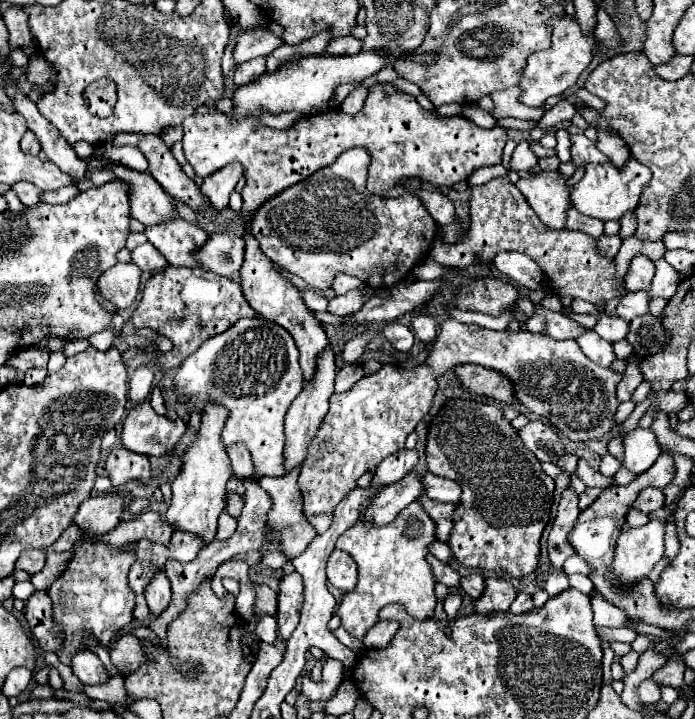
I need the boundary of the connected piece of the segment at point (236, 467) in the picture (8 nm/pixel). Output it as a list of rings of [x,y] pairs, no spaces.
[[[232,444],[228,448],[228,456],[230,456],[230,462],[232,462],[232,472],[236,476],[250,478],[254,474],[252,456],[250,456],[250,450],[244,444]]]

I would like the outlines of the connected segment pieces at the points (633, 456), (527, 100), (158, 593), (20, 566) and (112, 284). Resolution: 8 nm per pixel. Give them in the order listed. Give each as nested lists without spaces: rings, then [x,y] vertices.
[[[636,428],[624,438],[624,466],[632,474],[642,474],[646,468],[652,466],[652,460],[660,456],[660,448],[656,436],[646,428]]]
[[[568,14],[564,18],[552,18],[548,22],[552,26],[552,46],[548,50],[542,52],[534,52],[532,56],[528,56],[528,64],[522,72],[522,80],[520,80],[520,88],[522,92],[522,102],[526,106],[544,106],[544,102],[550,96],[558,96],[562,92],[566,92],[568,88],[572,88],[580,74],[584,72],[584,68],[590,64],[592,60],[592,50],[596,46],[596,38],[584,36],[580,32],[580,26],[576,20],[572,20]]]
[[[158,568],[158,572],[152,576],[150,584],[146,586],[144,596],[152,614],[160,614],[170,604],[172,592],[170,592],[170,580],[164,568]]]
[[[24,552],[24,556],[18,558],[16,570],[24,570],[28,574],[36,574],[46,566],[46,552]]]
[[[118,262],[114,268],[106,270],[100,280],[100,292],[118,308],[124,310],[134,304],[140,286],[140,268],[136,264],[122,264]]]

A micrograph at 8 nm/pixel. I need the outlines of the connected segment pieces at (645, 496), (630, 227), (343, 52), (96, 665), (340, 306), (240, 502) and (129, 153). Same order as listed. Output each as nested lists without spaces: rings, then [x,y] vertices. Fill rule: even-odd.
[[[646,488],[644,492],[640,492],[640,496],[636,498],[636,504],[634,504],[642,514],[650,516],[652,512],[660,510],[664,506],[664,494],[662,490],[656,490],[656,488]]]
[[[630,212],[628,216],[624,216],[624,220],[620,220],[620,224],[622,224],[622,228],[620,228],[620,238],[622,238],[622,240],[630,238],[630,236],[634,234],[634,230],[636,230],[636,218],[634,218],[634,214]]]
[[[340,36],[340,40],[332,40],[328,46],[326,46],[326,54],[332,54],[332,56],[352,56],[356,52],[360,52],[362,48],[362,40],[354,38],[354,36]]]
[[[78,650],[72,656],[72,672],[82,684],[102,684],[108,680],[108,674],[104,672],[104,666],[100,664],[98,656],[88,650]]]
[[[352,290],[350,294],[344,294],[344,296],[334,296],[328,304],[328,310],[334,314],[334,316],[348,316],[348,314],[354,314],[358,312],[362,306],[364,306],[364,294],[360,290]]]
[[[228,492],[228,494],[226,494],[224,512],[228,512],[232,518],[240,518],[242,508],[244,508],[244,496],[240,496],[240,494],[236,494],[236,492]]]
[[[112,146],[102,152],[96,150],[92,156],[106,164],[120,164],[120,166],[124,166],[128,170],[136,170],[136,172],[146,172],[146,168],[148,168],[144,154],[136,146]]]

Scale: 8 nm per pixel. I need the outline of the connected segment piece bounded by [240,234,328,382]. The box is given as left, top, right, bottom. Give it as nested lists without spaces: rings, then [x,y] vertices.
[[[246,234],[246,258],[244,264],[240,268],[242,274],[242,288],[244,288],[244,296],[248,300],[248,304],[266,320],[272,320],[280,326],[284,326],[288,330],[288,334],[294,338],[298,350],[300,350],[300,368],[304,372],[304,382],[310,382],[312,376],[316,374],[316,362],[318,362],[318,354],[328,346],[326,334],[322,330],[322,326],[314,320],[314,316],[310,314],[310,310],[306,308],[300,292],[296,290],[296,286],[292,286],[288,280],[284,280],[274,264],[260,252],[258,242]]]

